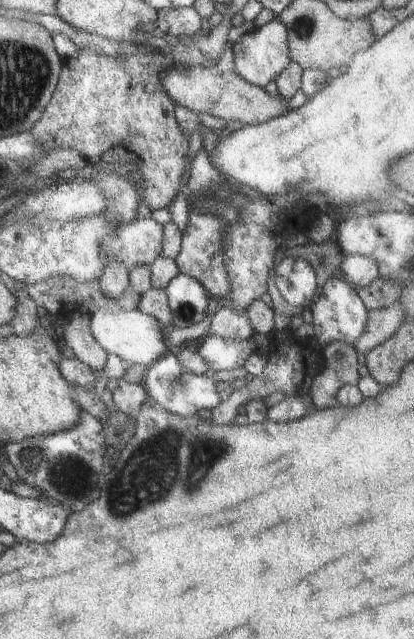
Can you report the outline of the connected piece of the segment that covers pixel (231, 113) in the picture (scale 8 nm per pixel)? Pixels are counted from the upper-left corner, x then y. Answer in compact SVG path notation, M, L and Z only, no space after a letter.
M230 46L222 50L222 56L218 58L216 64L204 68L204 66L180 66L176 62L172 62L172 68L166 70L166 74L162 74L162 86L166 90L166 94L170 96L170 100L176 106L184 106L188 110L194 110L196 114L210 114L216 118L224 118L226 122L236 120L242 122L244 126L258 126L264 124L272 118L278 118L282 114L288 112L288 100L276 96L270 96L264 88L254 86L250 82L246 82L244 78L240 78L234 72L234 64L232 64L232 50Z

